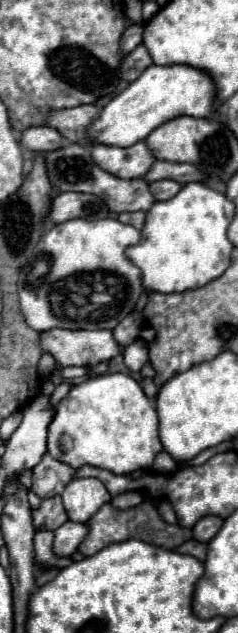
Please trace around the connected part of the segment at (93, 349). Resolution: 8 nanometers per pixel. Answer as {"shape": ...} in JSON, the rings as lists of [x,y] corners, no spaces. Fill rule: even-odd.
{"shape":[[[49,329],[39,333],[39,345],[43,353],[55,357],[61,367],[71,365],[97,365],[109,361],[119,353],[119,345],[113,333],[107,329],[97,331],[69,331],[69,329]]]}

